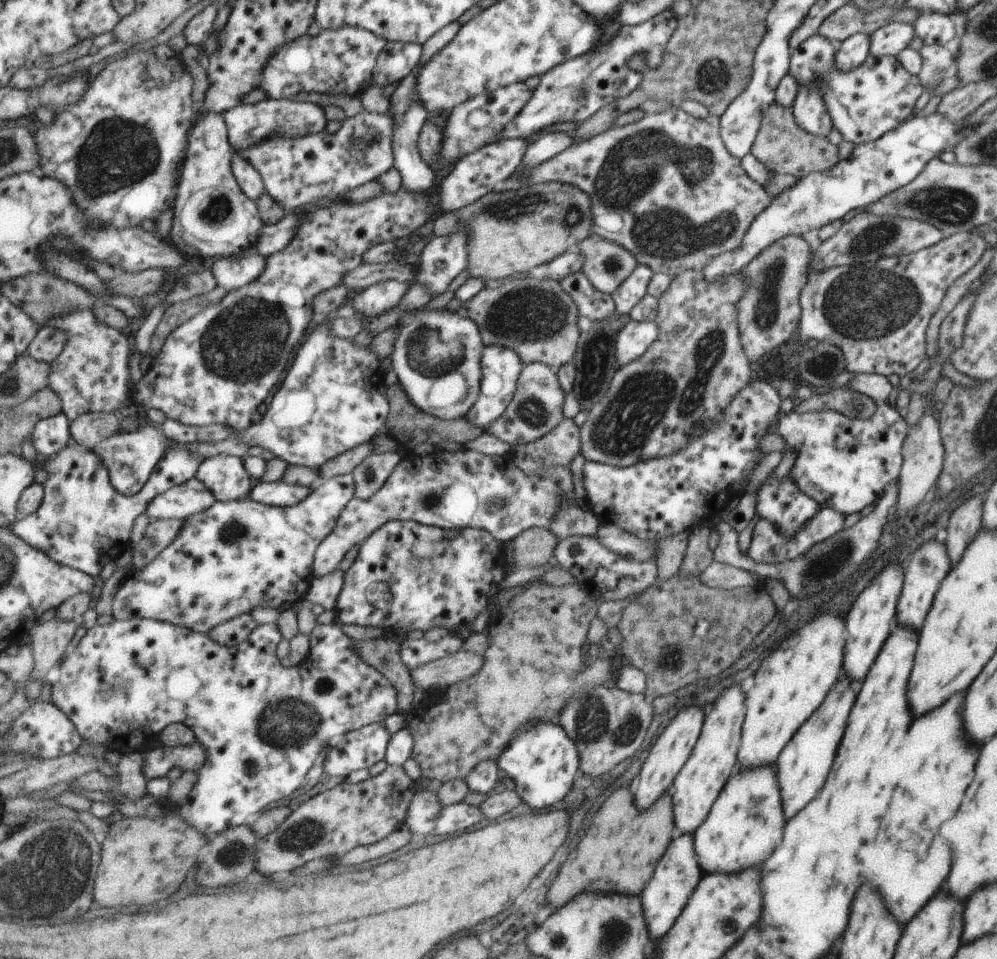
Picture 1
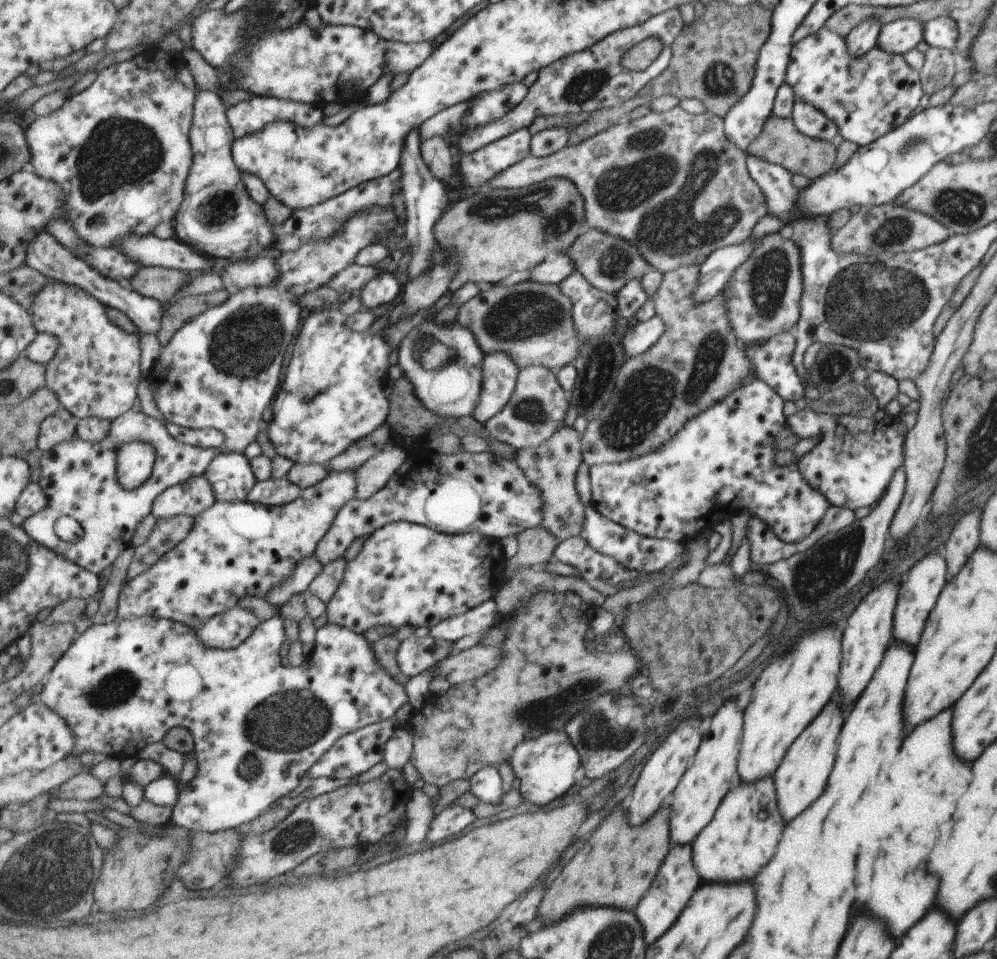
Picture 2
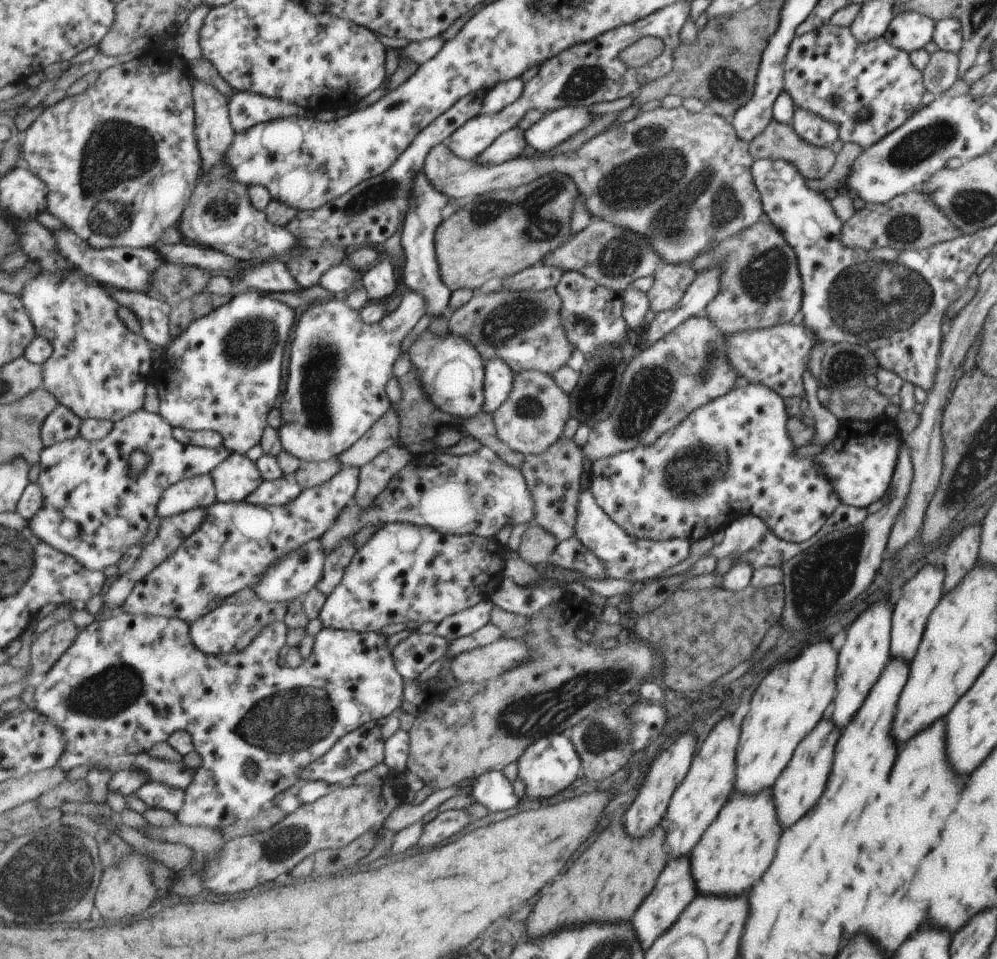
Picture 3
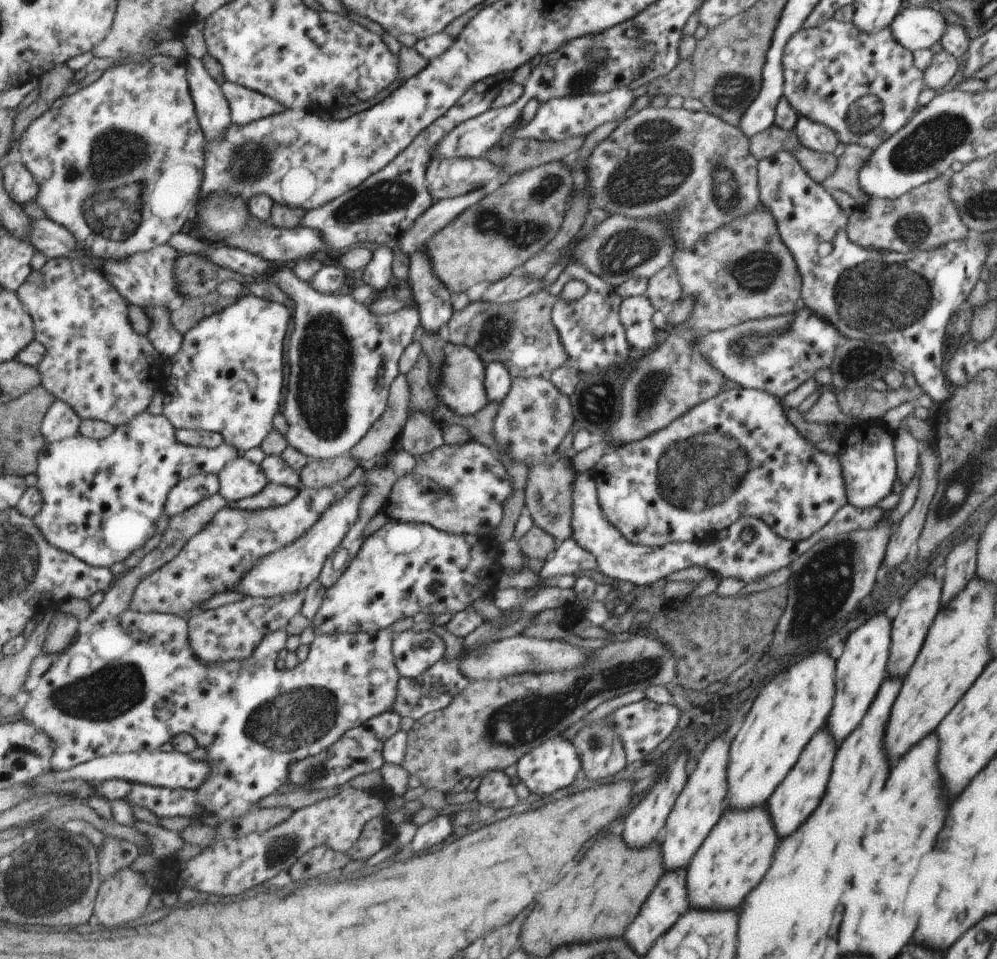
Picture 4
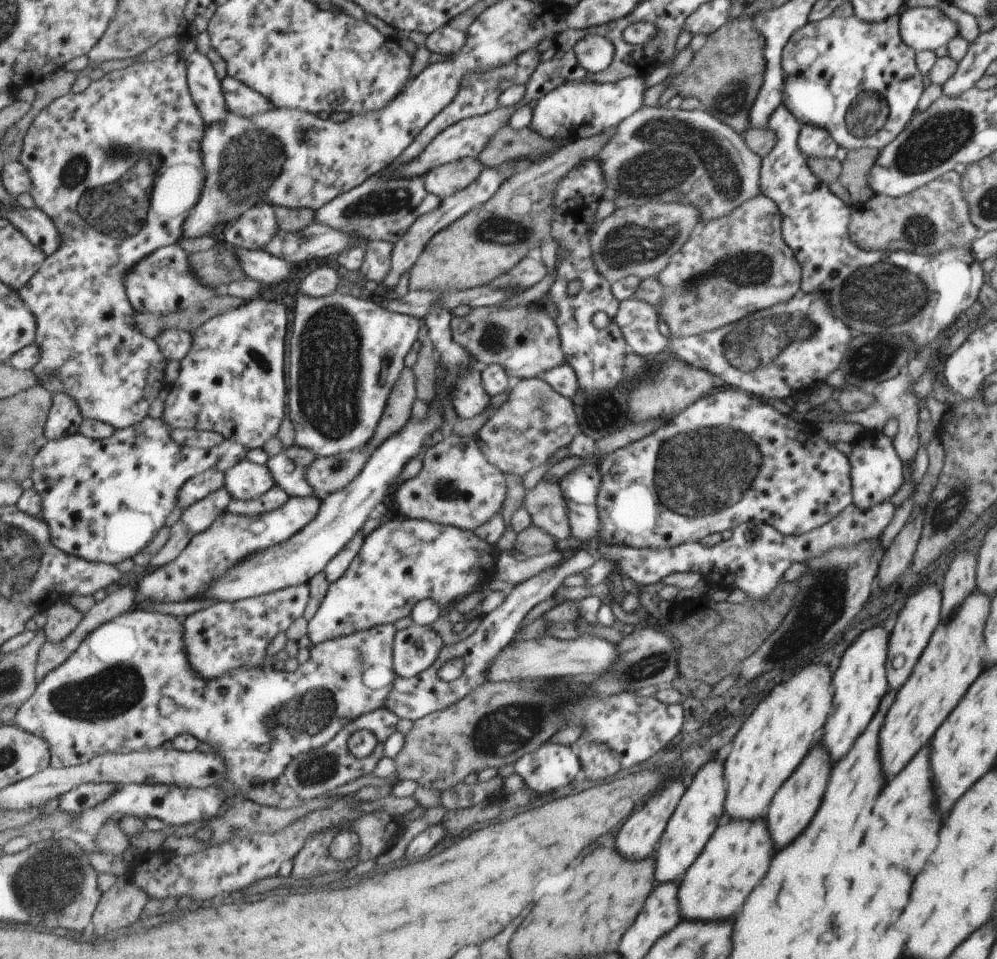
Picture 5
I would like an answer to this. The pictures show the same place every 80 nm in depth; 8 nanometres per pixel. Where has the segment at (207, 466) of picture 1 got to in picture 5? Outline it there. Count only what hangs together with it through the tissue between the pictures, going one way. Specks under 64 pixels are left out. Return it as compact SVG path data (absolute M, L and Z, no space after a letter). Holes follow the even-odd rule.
M247 458L237 466L226 466L226 474L224 488L233 494L233 499L255 500L277 486L269 466L253 463Z

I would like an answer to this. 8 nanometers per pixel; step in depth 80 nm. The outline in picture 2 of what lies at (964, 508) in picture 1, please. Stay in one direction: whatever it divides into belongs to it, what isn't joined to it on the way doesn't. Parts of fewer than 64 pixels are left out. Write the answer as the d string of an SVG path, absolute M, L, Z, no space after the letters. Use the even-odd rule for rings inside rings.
M975 512L962 514L944 542L945 560L949 564L949 580L962 567L979 544L980 518Z

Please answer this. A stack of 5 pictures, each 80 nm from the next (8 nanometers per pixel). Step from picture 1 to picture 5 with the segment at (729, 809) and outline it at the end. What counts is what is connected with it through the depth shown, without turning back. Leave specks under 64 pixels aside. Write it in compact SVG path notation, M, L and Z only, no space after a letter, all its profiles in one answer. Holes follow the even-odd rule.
M727 820L713 832L709 848L697 856L697 864L689 868L689 876L680 880L681 916L691 920L723 920L733 918L747 894L759 884L769 866L769 852L773 856L773 844L763 820Z

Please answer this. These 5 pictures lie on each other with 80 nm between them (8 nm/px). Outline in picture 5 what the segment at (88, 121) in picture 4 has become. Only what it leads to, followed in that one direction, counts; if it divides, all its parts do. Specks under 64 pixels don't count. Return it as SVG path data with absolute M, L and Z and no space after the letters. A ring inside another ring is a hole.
M169 54L155 62L133 64L121 70L109 71L99 80L93 81L83 92L68 93L55 100L50 106L41 110L33 120L24 136L24 145L19 161L29 170L32 177L32 191L36 208L44 210L57 226L63 244L54 254L45 260L40 272L33 276L29 283L17 292L20 298L33 310L37 316L36 344L42 353L39 364L33 372L39 378L39 383L51 393L65 392L77 400L81 414L85 419L94 419L112 425L116 430L125 430L136 427L147 419L151 404L159 399L159 392L167 386L165 383L165 368L168 358L165 357L160 345L151 337L145 336L137 325L136 309L129 300L128 280L129 272L141 264L147 256L161 248L176 245L184 236L184 225L199 204L204 192L207 170L205 170L204 154L201 142L205 137L206 123L199 106L192 96L189 87L189 60L183 60L177 54Z

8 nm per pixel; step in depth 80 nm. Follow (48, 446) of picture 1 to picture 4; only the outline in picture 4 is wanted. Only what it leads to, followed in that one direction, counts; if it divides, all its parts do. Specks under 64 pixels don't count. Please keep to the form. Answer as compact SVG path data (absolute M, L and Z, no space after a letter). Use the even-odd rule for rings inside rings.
M57 399L44 420L42 435L48 444L60 442L80 434L82 422L79 414L65 400Z

